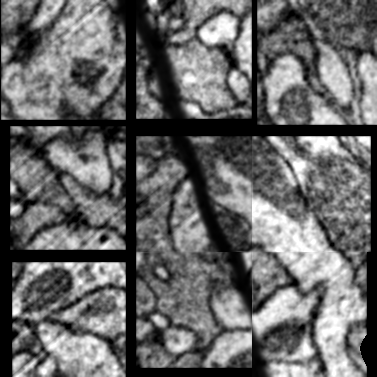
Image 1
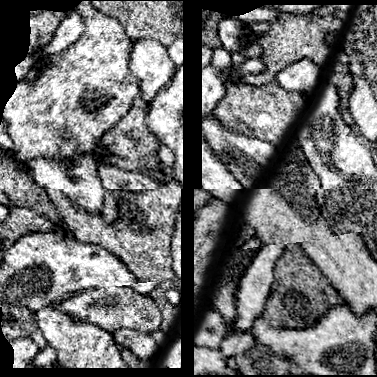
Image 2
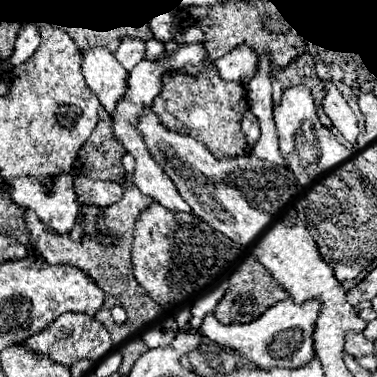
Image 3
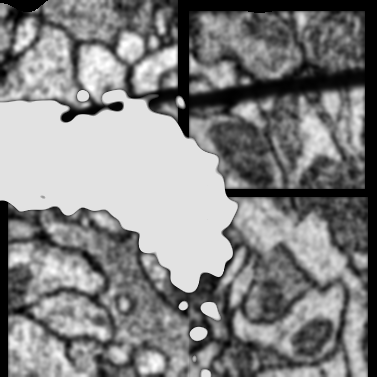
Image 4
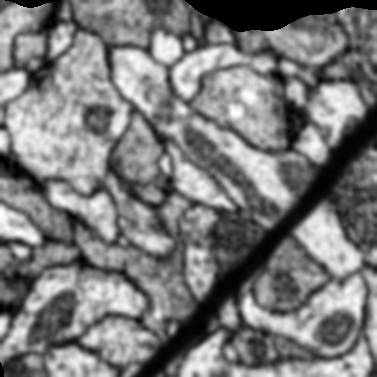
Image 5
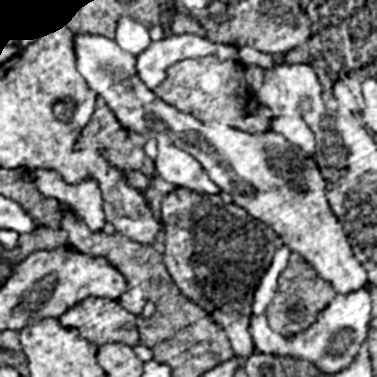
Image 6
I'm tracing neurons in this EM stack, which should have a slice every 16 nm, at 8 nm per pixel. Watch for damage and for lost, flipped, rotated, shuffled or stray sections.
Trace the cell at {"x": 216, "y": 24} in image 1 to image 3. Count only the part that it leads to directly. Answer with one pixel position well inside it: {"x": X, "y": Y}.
{"x": 242, "y": 65}

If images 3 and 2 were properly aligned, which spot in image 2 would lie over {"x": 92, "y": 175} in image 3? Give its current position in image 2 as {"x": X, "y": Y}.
{"x": 120, "y": 164}

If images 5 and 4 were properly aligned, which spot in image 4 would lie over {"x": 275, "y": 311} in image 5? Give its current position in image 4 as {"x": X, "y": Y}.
{"x": 262, "y": 323}

